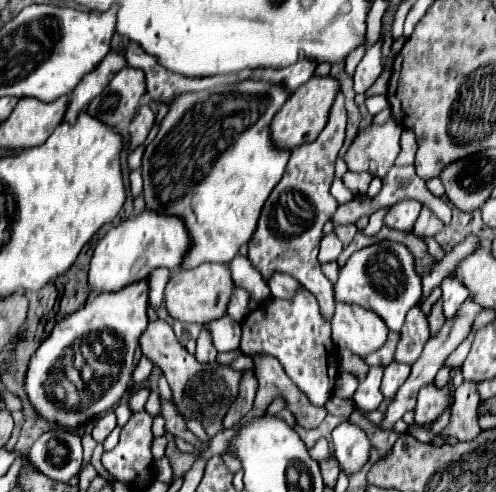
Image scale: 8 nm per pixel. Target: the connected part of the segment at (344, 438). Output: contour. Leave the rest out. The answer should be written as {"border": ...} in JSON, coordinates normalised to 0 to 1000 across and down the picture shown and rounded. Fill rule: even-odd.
{"border":[[[696,854],[671,874],[671,907],[671,923],[683,935],[688,955],[696,955],[708,967],[740,939],[748,898],[720,862]]]}

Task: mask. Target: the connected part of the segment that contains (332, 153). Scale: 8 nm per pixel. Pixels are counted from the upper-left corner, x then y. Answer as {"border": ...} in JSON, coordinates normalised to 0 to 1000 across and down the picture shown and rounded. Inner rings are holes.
{"border":[[[683,183],[655,260],[639,276],[635,289],[599,297],[587,305],[587,321],[579,346],[563,374],[550,382],[546,398],[538,402],[530,431],[522,439],[518,467],[502,488],[502,528],[526,549],[530,565],[538,569],[550,553],[587,557],[603,569],[619,589],[635,593],[651,646],[667,654],[675,638],[675,606],[671,606],[671,577],[651,561],[639,512],[643,492],[651,484],[651,459],[663,451],[679,423],[679,407],[663,394],[663,378],[675,350],[675,325],[696,285],[696,256],[700,256],[700,228],[692,220],[692,187]]]}

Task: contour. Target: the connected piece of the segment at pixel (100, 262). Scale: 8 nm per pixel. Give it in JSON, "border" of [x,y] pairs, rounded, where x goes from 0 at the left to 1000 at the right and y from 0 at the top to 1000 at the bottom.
{"border":[[[284,431],[280,439],[252,447],[224,463],[216,480],[196,496],[183,541],[179,541],[179,585],[183,593],[236,593],[260,577],[292,569],[304,549],[333,541],[341,549],[361,545],[369,516],[381,500],[381,476],[365,443],[325,439],[313,431]]]}

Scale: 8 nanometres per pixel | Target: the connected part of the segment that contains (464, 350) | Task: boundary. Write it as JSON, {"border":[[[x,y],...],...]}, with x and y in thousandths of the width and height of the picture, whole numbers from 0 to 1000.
{"border":[[[950,671],[946,675],[946,683],[938,687],[938,695],[901,728],[901,736],[897,740],[905,740],[905,744],[929,744],[933,736],[938,736],[938,728],[942,728],[942,720],[946,720],[946,711],[950,711],[950,699],[954,699],[954,687],[958,687],[958,675]]]}

